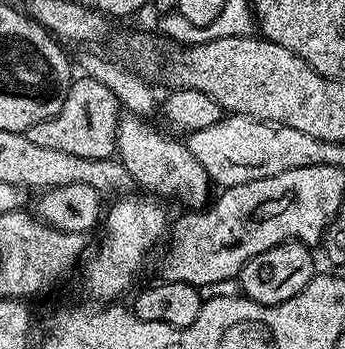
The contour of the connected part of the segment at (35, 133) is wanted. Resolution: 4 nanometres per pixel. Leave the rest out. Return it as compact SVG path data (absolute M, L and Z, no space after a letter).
M83 75L77 76L68 88L62 107L50 119L34 123L27 136L31 143L84 159L106 160L116 153L116 132L120 126L122 108L119 99L103 83Z

